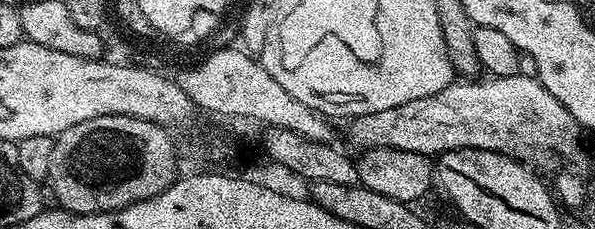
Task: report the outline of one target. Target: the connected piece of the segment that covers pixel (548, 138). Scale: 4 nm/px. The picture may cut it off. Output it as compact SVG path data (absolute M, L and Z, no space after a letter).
M488 76L487 81L467 79L453 83L437 95L425 95L425 99L413 99L413 103L401 103L401 107L389 107L389 111L377 111L373 115L350 118L347 137L353 144L364 149L400 149L413 151L434 158L440 153L454 149L484 149L512 157L514 161L551 161L554 157L571 157L575 153L575 132L577 126L573 115L565 111L553 95L539 82L538 77Z

